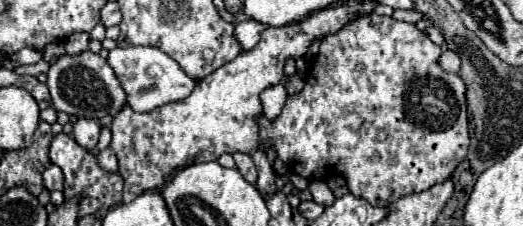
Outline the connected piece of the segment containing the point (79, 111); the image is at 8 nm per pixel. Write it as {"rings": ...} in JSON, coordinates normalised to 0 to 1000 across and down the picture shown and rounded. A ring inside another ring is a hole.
{"rings":[[[170,221],[147,248],[124,239],[109,274],[101,274],[90,327],[90,381],[98,407],[101,478],[136,513],[193,531],[201,513],[228,504],[243,469],[243,416],[231,389],[231,363],[224,354],[216,301],[205,283],[201,257]]]}

